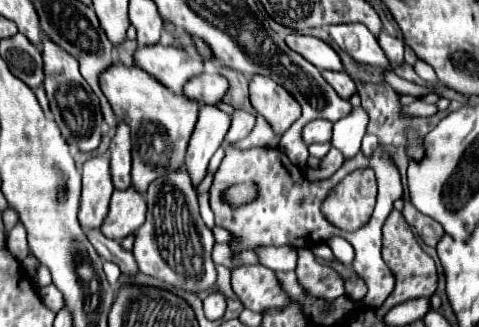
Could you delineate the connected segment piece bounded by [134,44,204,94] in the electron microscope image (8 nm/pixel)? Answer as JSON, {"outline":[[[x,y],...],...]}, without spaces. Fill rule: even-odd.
{"outline":[[[144,46],[136,52],[136,66],[152,74],[156,80],[166,84],[172,92],[182,92],[186,80],[202,74],[204,60],[190,56],[184,48],[176,46]]]}

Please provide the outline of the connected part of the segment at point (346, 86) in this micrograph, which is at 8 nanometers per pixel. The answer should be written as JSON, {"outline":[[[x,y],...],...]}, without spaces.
{"outline":[[[322,70],[322,76],[338,92],[338,96],[342,96],[342,98],[348,100],[352,94],[356,94],[356,84],[354,84],[354,80],[346,72]]]}

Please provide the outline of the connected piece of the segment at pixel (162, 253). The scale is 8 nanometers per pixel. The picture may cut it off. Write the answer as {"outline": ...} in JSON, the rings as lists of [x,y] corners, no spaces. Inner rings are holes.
{"outline":[[[186,168],[166,172],[166,176],[154,180],[154,184],[148,186],[146,200],[146,222],[136,230],[132,248],[140,272],[196,294],[208,290],[216,282],[216,270],[210,258],[214,236],[200,218],[196,190]]]}

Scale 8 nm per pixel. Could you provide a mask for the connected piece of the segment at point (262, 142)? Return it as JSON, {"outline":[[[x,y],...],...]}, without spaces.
{"outline":[[[256,116],[256,126],[254,126],[254,130],[252,130],[246,138],[234,142],[232,146],[234,146],[234,148],[240,148],[240,150],[262,148],[262,146],[264,146],[264,148],[278,148],[278,142],[280,142],[280,136],[274,134],[274,130],[266,124],[266,120],[264,120],[262,116]]]}

